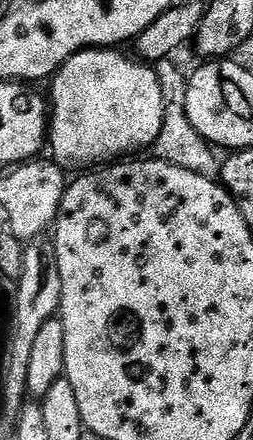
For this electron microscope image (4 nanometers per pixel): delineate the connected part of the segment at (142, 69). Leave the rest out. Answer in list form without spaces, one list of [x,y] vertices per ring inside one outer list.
[[[86,48],[84,52],[75,53],[52,77],[53,100],[51,96],[47,144],[51,152],[53,148],[52,159],[60,168],[93,170],[106,162],[144,153],[141,151],[152,149],[155,138],[159,138],[159,130],[163,130],[165,103],[156,67],[129,56],[113,48]]]

